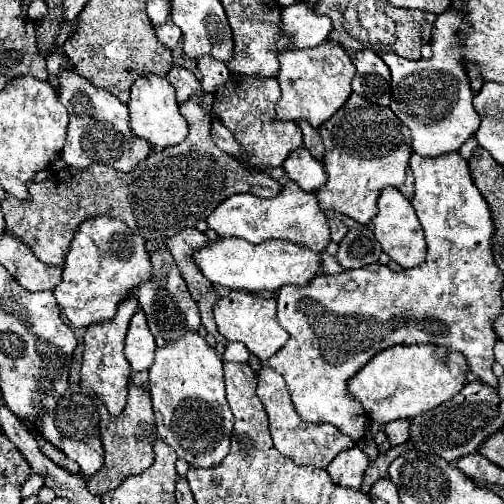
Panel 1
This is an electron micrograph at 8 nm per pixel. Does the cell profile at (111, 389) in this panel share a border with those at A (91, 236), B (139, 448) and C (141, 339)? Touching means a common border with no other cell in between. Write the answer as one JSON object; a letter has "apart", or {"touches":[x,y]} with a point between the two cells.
{"A":{"touches":[113,314]},"B":{"touches":[107,408]},"C":{"touches":[124,341]}}

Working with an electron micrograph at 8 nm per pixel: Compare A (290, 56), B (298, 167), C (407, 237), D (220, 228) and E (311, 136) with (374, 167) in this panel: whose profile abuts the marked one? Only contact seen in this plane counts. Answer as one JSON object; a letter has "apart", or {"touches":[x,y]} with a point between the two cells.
{"A":{"touches":[335,112]},"B":{"touches":[325,178]},"C":{"touches":[377,200]},"D":{"touches":[318,203]},"E":{"touches":[322,142]}}

